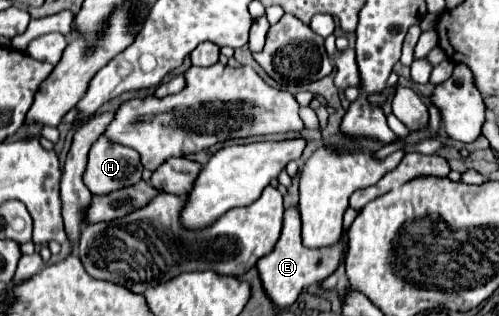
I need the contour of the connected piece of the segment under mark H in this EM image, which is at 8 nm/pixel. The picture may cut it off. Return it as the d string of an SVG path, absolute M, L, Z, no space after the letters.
M100 136L88 154L84 184L94 196L110 194L124 186L136 184L142 178L140 156L126 146L112 144Z

